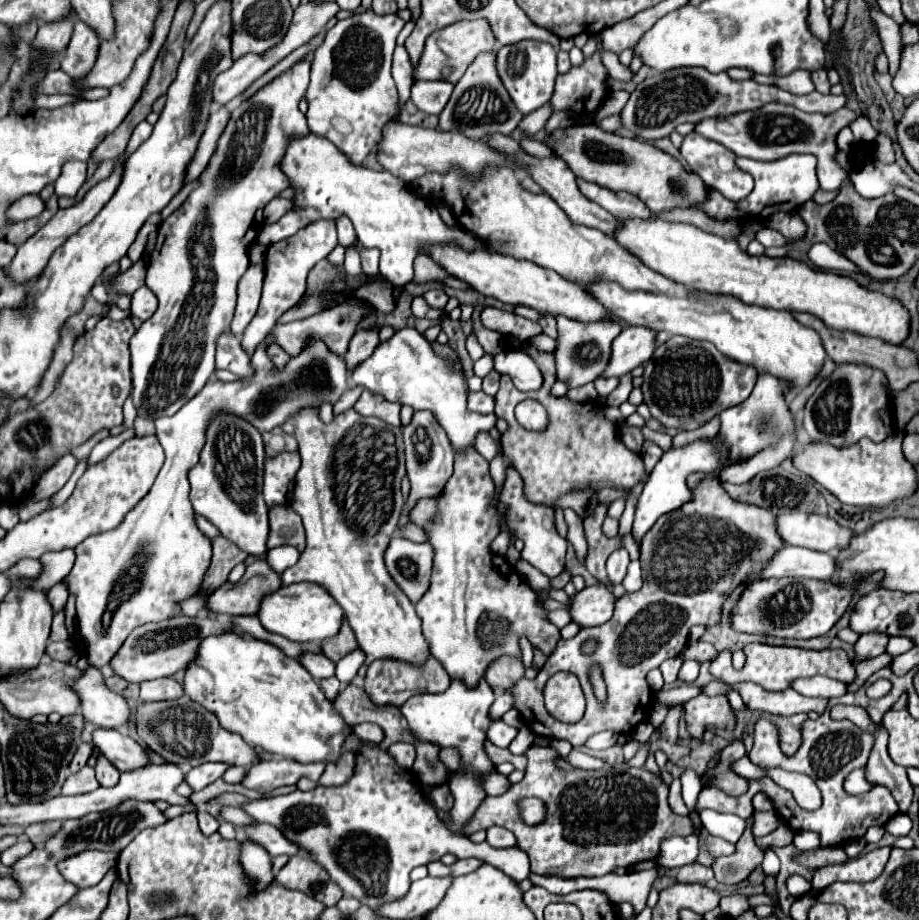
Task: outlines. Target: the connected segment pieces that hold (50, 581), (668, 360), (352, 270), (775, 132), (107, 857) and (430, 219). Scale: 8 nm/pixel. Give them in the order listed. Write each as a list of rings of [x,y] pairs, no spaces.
[[[66,548],[66,550],[58,550],[58,552],[46,552],[46,556],[42,556],[40,560],[42,560],[44,572],[38,580],[30,582],[30,586],[50,590],[56,582],[64,580],[70,574],[74,560],[76,560],[76,554],[74,554],[74,550]]]
[[[672,336],[656,348],[654,356],[644,366],[642,378],[644,402],[656,420],[666,428],[696,430],[722,410],[736,406],[750,396],[756,384],[756,368],[730,360],[710,342]]]
[[[352,248],[346,250],[346,262],[344,262],[344,270],[348,276],[355,277],[362,274],[360,256],[358,252],[354,252]]]
[[[774,102],[752,112],[742,112],[738,116],[702,120],[700,124],[696,124],[696,132],[710,140],[720,142],[728,150],[732,150],[736,156],[744,156],[744,158],[752,158],[760,162],[774,162],[790,154],[812,154],[818,160],[816,174],[818,174],[820,188],[834,190],[834,188],[840,188],[848,176],[844,168],[834,160],[838,152],[836,136],[844,126],[852,124],[856,118],[858,118],[856,112],[850,108],[840,108],[832,114],[820,114],[820,112],[808,114],[790,104]]]
[[[86,850],[74,858],[66,858],[66,862],[58,864],[58,870],[74,886],[88,888],[98,884],[104,878],[104,874],[116,864],[116,860],[118,860],[116,852]]]
[[[314,132],[302,138],[290,138],[280,168],[286,174],[290,188],[296,190],[296,198],[282,220],[262,228],[258,240],[286,240],[316,220],[338,220],[346,216],[352,220],[360,244],[364,248],[380,250],[380,274],[386,282],[398,288],[412,280],[412,262],[416,256],[426,254],[426,244],[458,240],[462,248],[492,248],[458,226],[448,228],[434,206],[410,194],[410,186],[406,182],[390,176],[388,172],[376,172],[362,164],[354,164],[330,140]]]

